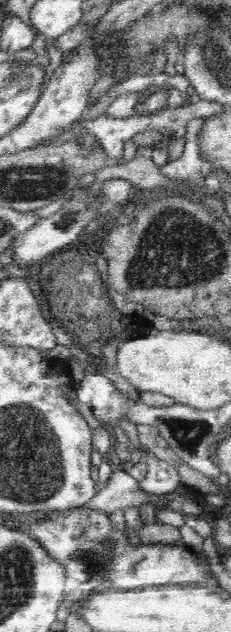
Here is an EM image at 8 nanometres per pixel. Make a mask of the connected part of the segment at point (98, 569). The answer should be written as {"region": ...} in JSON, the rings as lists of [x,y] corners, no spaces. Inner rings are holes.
{"region":[[[73,509],[73,510],[68,510],[65,513],[58,513],[58,515],[52,520],[52,521],[45,521],[42,523],[37,523],[34,525],[31,525],[29,523],[27,524],[22,524],[19,528],[17,528],[19,531],[24,531],[24,533],[29,533],[32,535],[32,537],[37,538],[41,544],[44,545],[44,547],[65,567],[66,570],[66,577],[65,577],[65,596],[68,596],[70,594],[70,597],[72,599],[70,600],[68,605],[65,604],[65,606],[72,606],[71,602],[72,600],[79,600],[81,599],[81,596],[78,594],[78,596],[72,595],[72,592],[79,588],[80,585],[86,585],[90,580],[95,578],[97,575],[101,573],[101,578],[102,582],[107,581],[110,583],[110,586],[112,589],[118,589],[118,590],[135,590],[137,588],[142,588],[143,586],[146,585],[163,585],[163,584],[181,584],[181,583],[187,583],[187,582],[199,582],[199,583],[204,583],[203,579],[207,578],[208,575],[211,574],[211,569],[209,569],[209,564],[207,562],[207,555],[203,553],[203,555],[199,555],[195,553],[193,550],[191,550],[188,546],[184,545],[145,545],[144,543],[139,543],[137,545],[131,543],[129,541],[129,537],[125,535],[122,531],[119,531],[119,529],[116,529],[113,523],[111,523],[110,519],[107,518],[107,516],[103,516],[103,514],[99,512],[83,512],[81,509]],[[81,547],[83,547],[83,552],[84,552],[84,558],[83,560],[79,559],[79,555],[81,555]]]}

